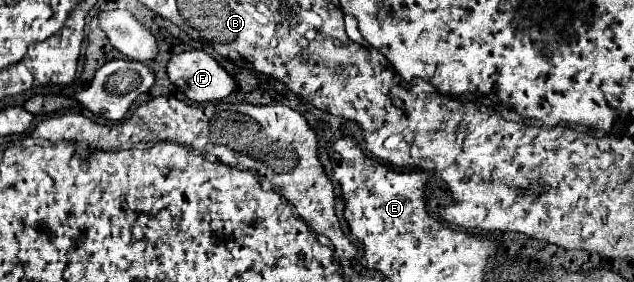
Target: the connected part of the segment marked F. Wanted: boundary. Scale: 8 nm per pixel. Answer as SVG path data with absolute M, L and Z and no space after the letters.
M205 51L173 55L167 73L171 83L183 89L183 93L197 103L225 99L237 87L233 77Z

